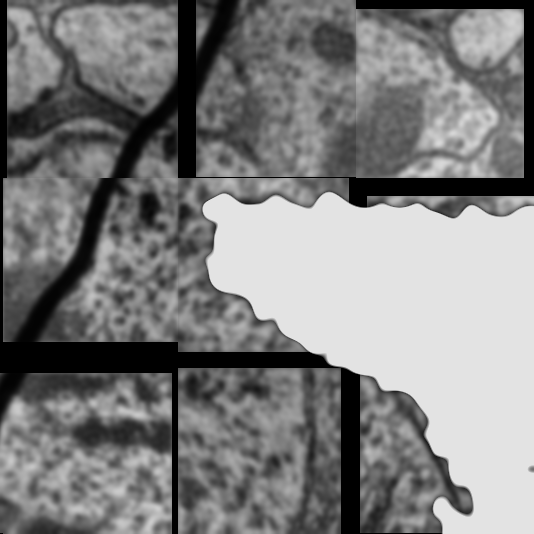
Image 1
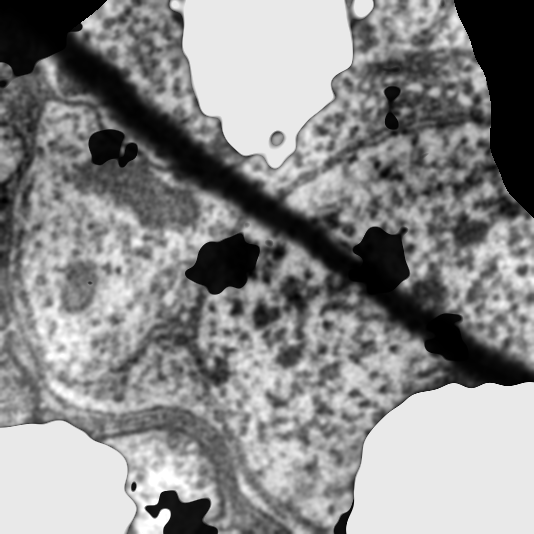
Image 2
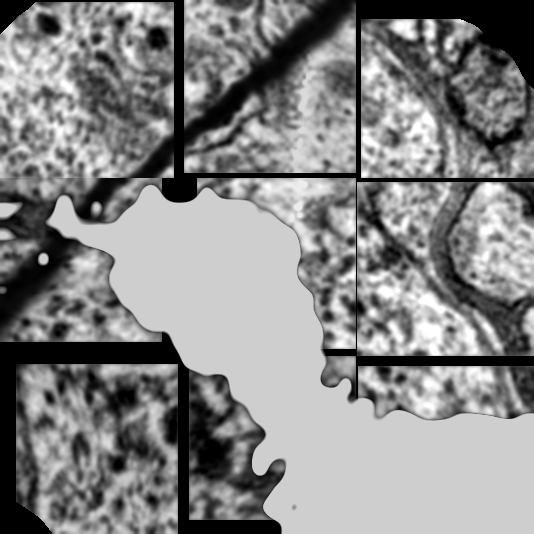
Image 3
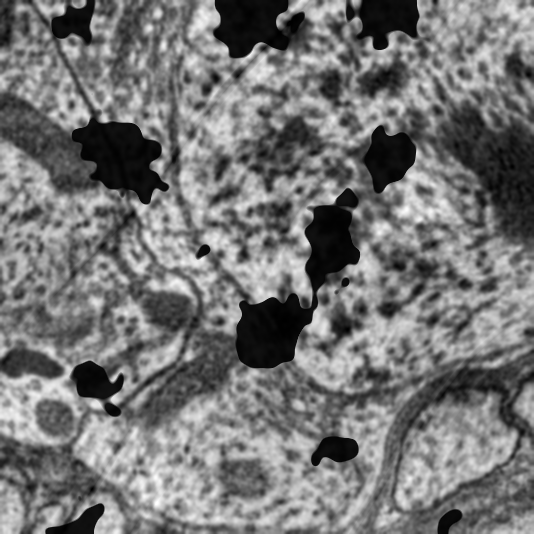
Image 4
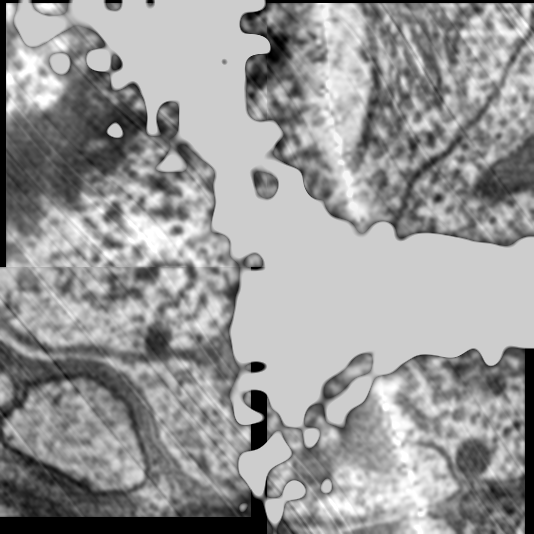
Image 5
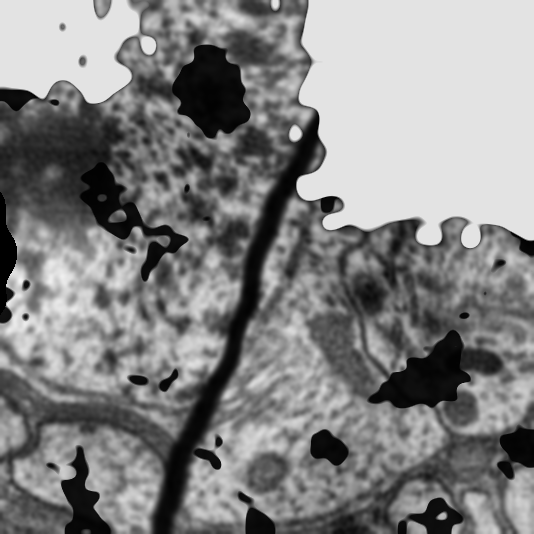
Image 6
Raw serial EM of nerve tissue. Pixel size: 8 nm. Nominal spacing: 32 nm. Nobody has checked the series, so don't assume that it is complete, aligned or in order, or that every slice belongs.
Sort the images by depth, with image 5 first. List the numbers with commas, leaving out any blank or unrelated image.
5, 3, 1, 2, 4, 6

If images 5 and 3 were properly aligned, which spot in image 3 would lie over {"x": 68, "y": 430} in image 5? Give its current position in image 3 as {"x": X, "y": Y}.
{"x": 504, "y": 254}

